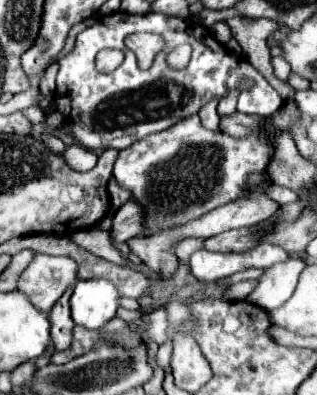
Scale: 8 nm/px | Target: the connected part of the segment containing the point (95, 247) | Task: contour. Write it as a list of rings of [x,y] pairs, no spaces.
[[[96,227],[78,230],[70,235],[70,239],[80,247],[110,262],[116,262],[120,266],[128,266],[128,260],[122,258],[122,254],[112,246],[109,231]]]

